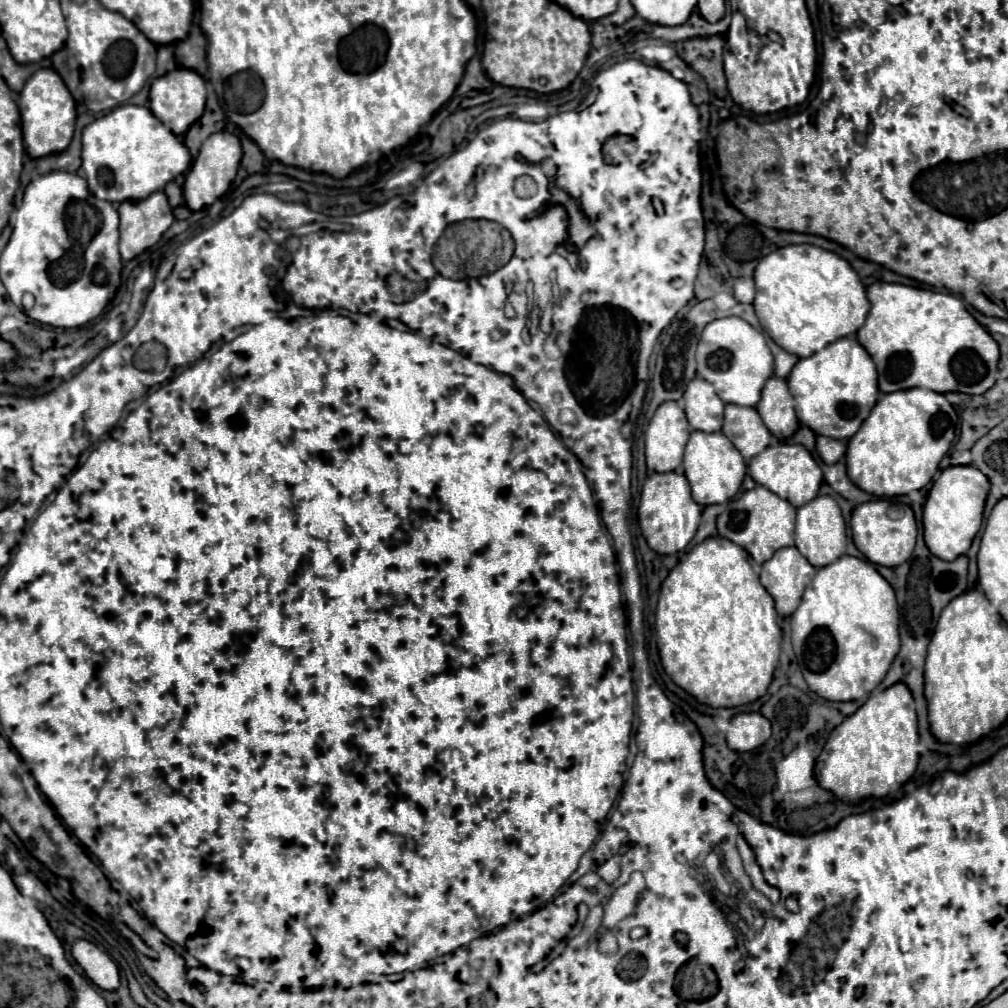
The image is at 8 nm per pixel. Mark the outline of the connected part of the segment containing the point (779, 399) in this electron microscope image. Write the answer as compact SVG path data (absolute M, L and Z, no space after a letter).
M777 376L767 380L761 400L755 408L761 414L765 426L773 432L777 440L791 438L799 428L799 420L795 414L795 406L793 406L787 382L779 380Z

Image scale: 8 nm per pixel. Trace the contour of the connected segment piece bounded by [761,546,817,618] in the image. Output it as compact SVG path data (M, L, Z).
M795 546L781 548L763 564L761 584L773 596L779 616L791 616L801 602L805 586L813 580L815 568L799 554Z

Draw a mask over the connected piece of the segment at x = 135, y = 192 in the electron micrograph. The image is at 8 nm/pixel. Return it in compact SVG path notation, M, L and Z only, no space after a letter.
M121 104L109 114L97 118L83 130L83 174L87 178L89 190L99 200L123 202L123 200L143 200L151 192L163 190L175 176L187 172L191 166L191 154L185 144L159 120L147 106Z

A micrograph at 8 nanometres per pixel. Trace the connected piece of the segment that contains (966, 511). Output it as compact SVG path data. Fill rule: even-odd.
M949 466L941 472L931 486L923 508L923 536L931 554L951 562L969 550L982 526L987 492L987 476L973 466Z

